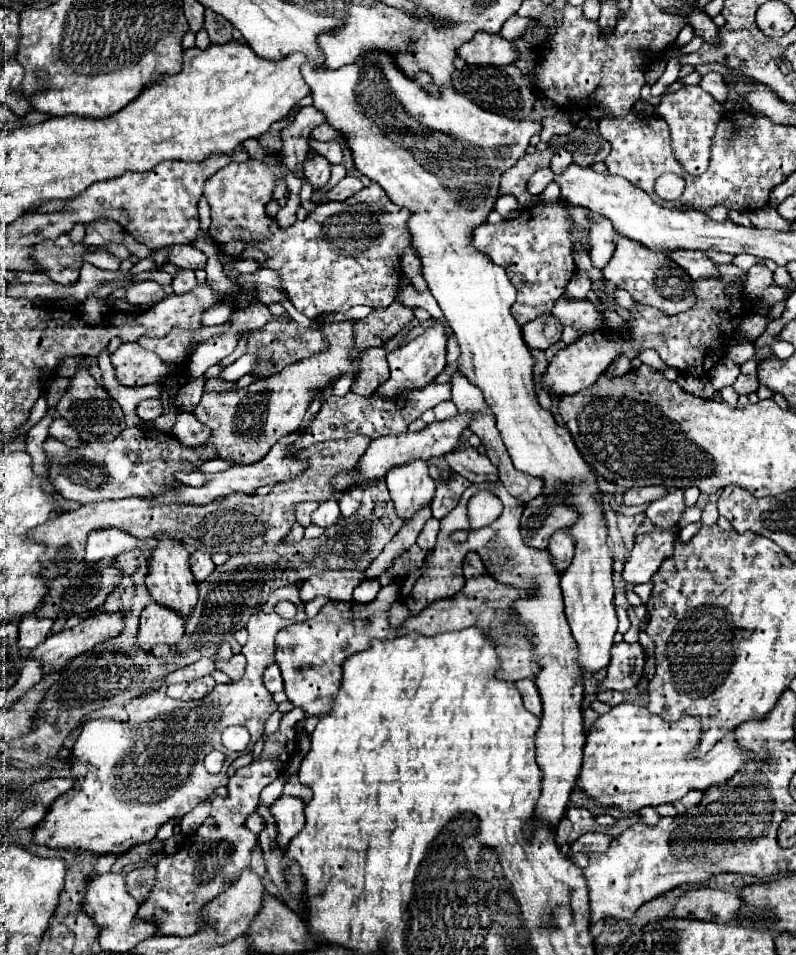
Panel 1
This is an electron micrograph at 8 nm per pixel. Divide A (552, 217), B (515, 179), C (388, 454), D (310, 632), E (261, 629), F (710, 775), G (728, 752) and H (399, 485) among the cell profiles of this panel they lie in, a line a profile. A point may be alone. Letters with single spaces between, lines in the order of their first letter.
A
B
C
D
E
F G
H

